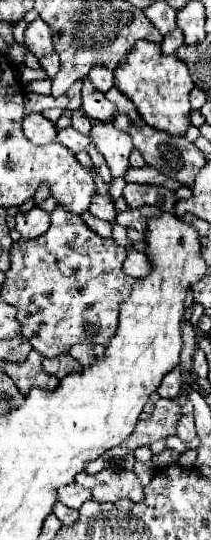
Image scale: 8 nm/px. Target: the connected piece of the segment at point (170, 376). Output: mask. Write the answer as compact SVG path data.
M177 366L163 378L157 392L162 398L174 399L180 394L182 385L182 372Z

